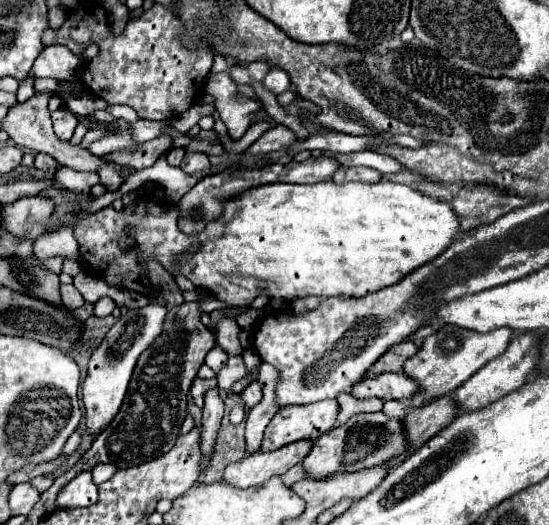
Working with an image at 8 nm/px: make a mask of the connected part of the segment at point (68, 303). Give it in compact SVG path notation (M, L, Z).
M61 285L61 299L67 309L79 309L85 303L81 293L73 285Z

